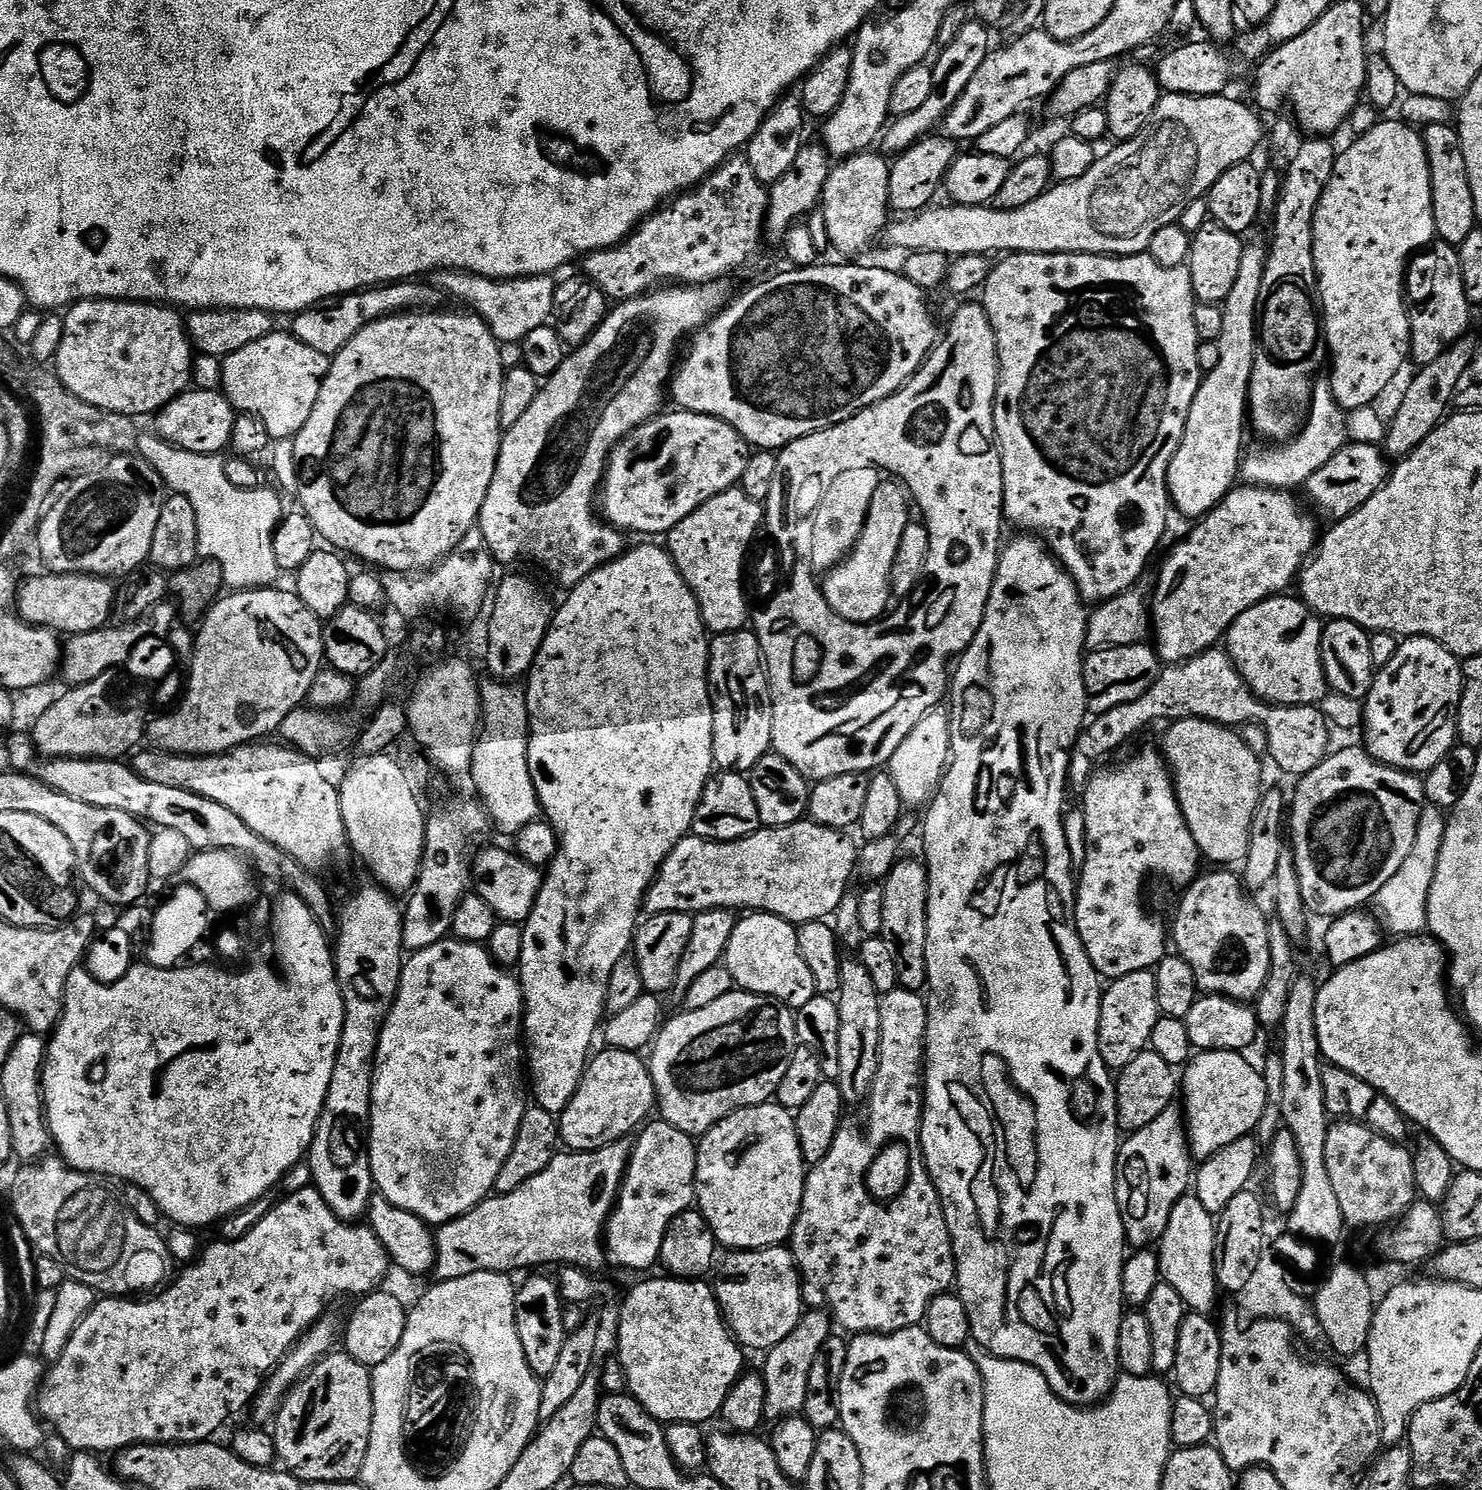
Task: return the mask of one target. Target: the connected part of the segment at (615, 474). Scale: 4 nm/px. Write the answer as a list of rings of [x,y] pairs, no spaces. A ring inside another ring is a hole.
[[[683,410],[671,411],[653,416],[630,434],[623,436],[608,458],[602,481],[602,516],[621,533],[641,532],[644,538],[656,538],[652,536],[660,535],[663,537],[671,532],[674,526],[678,526],[682,518],[694,514],[698,506],[741,483],[750,457],[748,441],[739,436],[726,422],[713,416]]]

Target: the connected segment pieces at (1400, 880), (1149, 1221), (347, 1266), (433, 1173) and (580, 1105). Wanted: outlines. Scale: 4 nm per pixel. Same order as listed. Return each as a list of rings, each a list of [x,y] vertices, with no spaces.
[[[1426,808],[1416,831],[1414,850],[1399,868],[1394,878],[1386,882],[1376,895],[1374,904],[1383,927],[1394,933],[1394,936],[1407,938],[1421,935],[1428,925],[1428,900],[1437,870],[1438,856],[1441,854],[1442,842],[1445,838],[1447,817],[1441,809]]]
[[[1173,1106],[1162,1110],[1162,1114],[1158,1114],[1158,1118],[1150,1122],[1150,1126],[1131,1133],[1121,1143],[1120,1153],[1116,1155],[1116,1197],[1124,1223],[1124,1234],[1127,1243],[1133,1249],[1147,1249],[1164,1237],[1174,1206],[1182,1197],[1189,1195],[1193,1180],[1194,1157],[1188,1143],[1186,1116],[1179,1107]]]
[[[314,1186],[307,1187],[298,1189],[293,1196],[286,1197],[277,1208],[270,1209],[245,1236],[240,1236],[229,1244],[212,1244],[208,1249],[205,1247],[199,1259],[189,1263],[183,1269],[185,1272],[176,1281],[173,1279],[155,1298],[97,1299],[96,1304],[74,1330],[60,1359],[47,1369],[38,1389],[38,1412],[43,1423],[49,1429],[52,1427],[72,1447],[73,1453],[115,1454],[123,1448],[133,1448],[136,1444],[198,1444],[211,1441],[215,1437],[212,1435],[235,1412],[242,1411],[247,1404],[249,1407],[255,1401],[276,1365],[292,1351],[297,1340],[327,1313],[324,1311],[335,1300],[340,1300],[343,1296],[363,1298],[383,1285],[380,1283],[383,1282],[388,1268],[390,1269],[390,1261],[388,1251],[384,1249],[380,1239],[367,1226],[356,1228],[360,1226],[339,1220],[318,1189]]]
[[[445,938],[421,952],[413,952],[403,961],[396,1001],[384,1020],[380,1041],[376,1047],[376,1068],[372,1071],[372,1115],[366,1129],[368,1161],[372,1167],[375,1191],[394,1206],[414,1214],[429,1226],[448,1224],[477,1208],[483,1200],[493,1195],[496,1179],[514,1150],[520,1123],[524,1121],[526,1103],[526,1052],[522,1047],[524,1027],[524,993],[520,981],[511,971],[496,963],[491,951],[483,944],[470,944],[465,940]]]
[[[605,1047],[603,1051],[600,1053],[597,1051],[591,1057],[574,1098],[568,1103],[566,1110],[559,1113],[560,1138],[567,1151],[593,1152],[599,1148],[605,1148],[606,1145],[612,1144],[616,1140],[631,1137],[653,1115],[651,1112],[654,1112],[657,1107],[656,1087],[652,1081],[652,1074],[648,1071],[645,1057],[617,1048]]]

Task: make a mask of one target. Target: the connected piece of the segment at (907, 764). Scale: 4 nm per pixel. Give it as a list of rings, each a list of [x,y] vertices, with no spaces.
[[[933,710],[922,722],[918,722],[918,726],[914,726],[912,733],[905,738],[902,746],[898,746],[898,750],[886,765],[905,805],[918,808],[918,805],[922,806],[931,801],[944,778],[951,755],[952,725],[949,717],[945,713],[943,716],[940,710]]]

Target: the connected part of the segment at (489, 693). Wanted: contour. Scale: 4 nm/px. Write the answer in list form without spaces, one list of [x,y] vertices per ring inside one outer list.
[[[491,683],[480,684],[483,719],[473,752],[470,779],[495,831],[505,832],[512,838],[526,826],[537,823],[542,816],[540,799],[528,765],[528,702],[525,693],[521,689],[519,692],[511,683]]]

